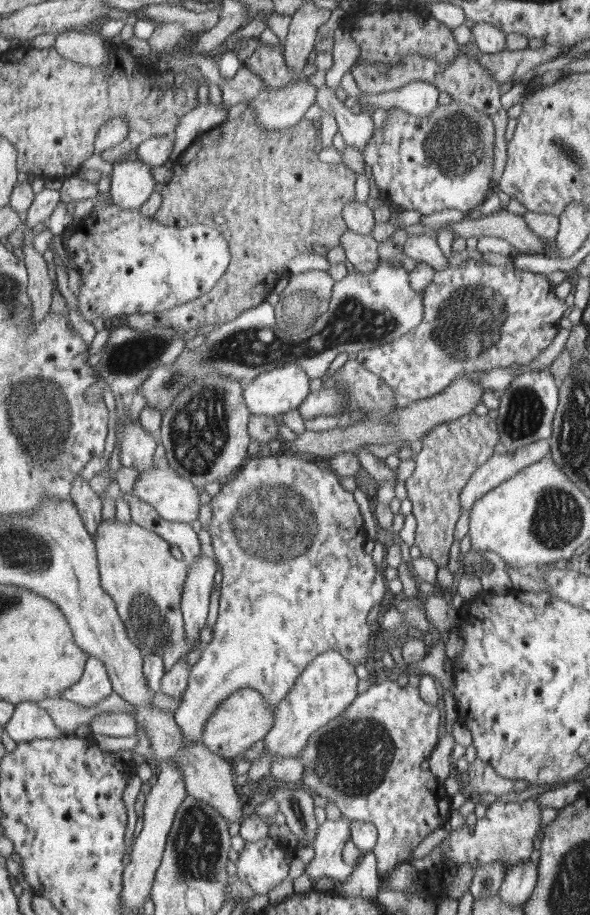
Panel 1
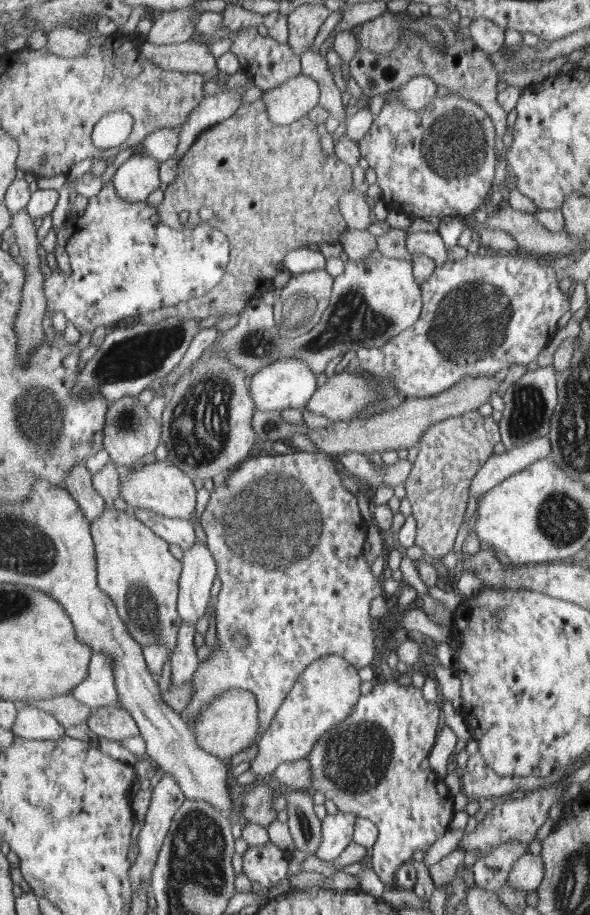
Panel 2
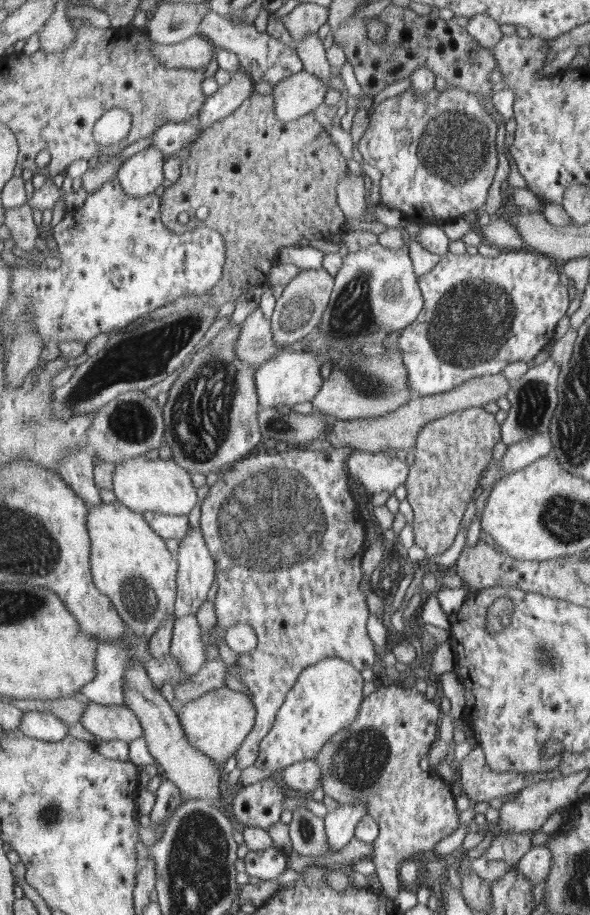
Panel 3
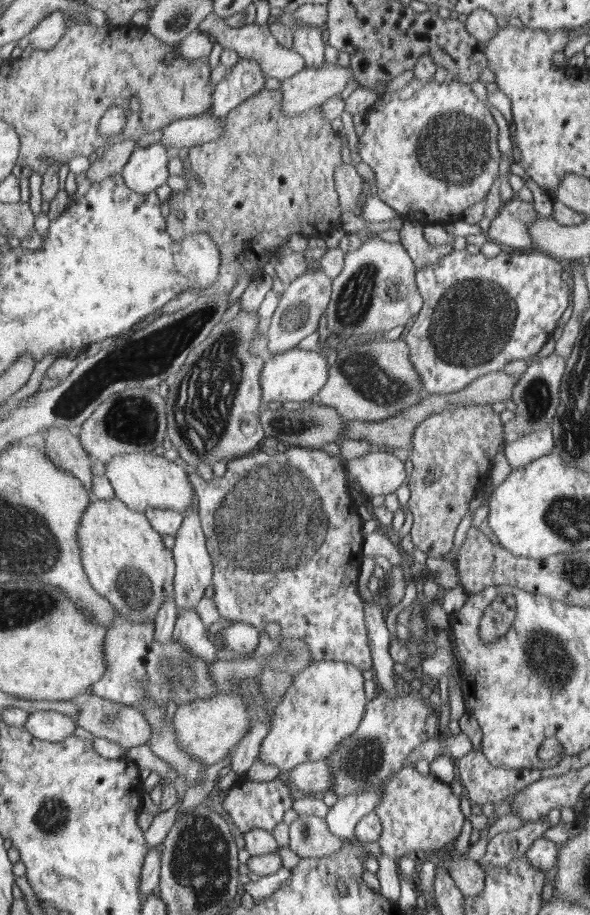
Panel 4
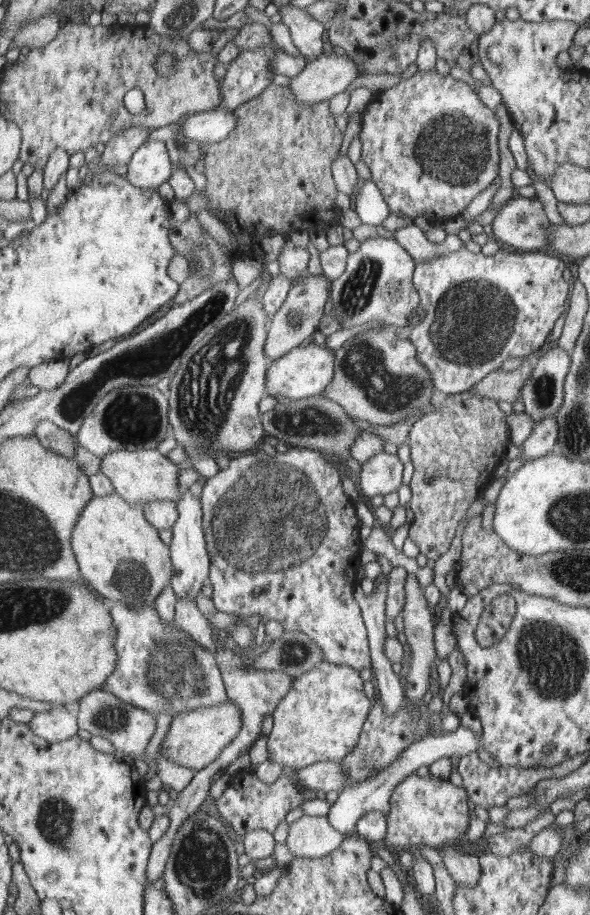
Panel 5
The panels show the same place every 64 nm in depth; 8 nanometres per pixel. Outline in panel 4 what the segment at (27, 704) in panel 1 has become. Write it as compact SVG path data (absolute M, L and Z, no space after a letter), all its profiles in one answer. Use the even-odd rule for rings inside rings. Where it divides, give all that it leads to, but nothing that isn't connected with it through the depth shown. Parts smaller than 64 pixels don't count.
M54 709L30 714L27 722L22 726L32 736L52 743L63 742L66 738L75 735L78 730L77 724L70 717L60 714Z

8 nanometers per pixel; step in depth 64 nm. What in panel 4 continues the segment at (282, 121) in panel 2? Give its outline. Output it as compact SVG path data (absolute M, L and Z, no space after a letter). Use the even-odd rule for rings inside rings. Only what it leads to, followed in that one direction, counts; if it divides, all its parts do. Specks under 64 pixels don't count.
M325 63L320 68L306 66L299 73L284 79L279 88L283 93L283 110L287 116L321 107L328 98L340 95L352 76L352 69L338 63Z

